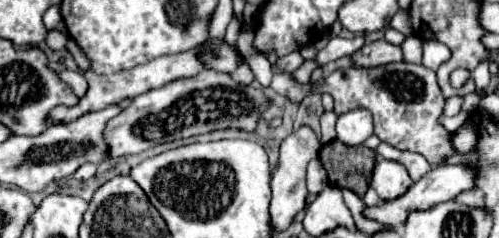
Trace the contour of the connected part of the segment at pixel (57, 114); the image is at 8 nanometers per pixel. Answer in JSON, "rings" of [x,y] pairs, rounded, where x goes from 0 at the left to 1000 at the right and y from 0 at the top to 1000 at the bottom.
{"rings":[[[423,164],[415,181],[407,181],[403,197],[395,206],[383,206],[383,214],[367,214],[359,231],[327,231],[319,248],[307,248],[303,265],[291,265],[291,273],[279,273],[279,282],[267,282],[267,290],[251,290],[251,298],[238,298],[238,307],[226,307],[226,315],[190,315],[186,298],[166,298],[178,366],[170,382],[170,399],[158,416],[158,433],[134,450],[134,441],[114,441],[102,458],[98,475],[98,508],[106,525],[134,525],[150,500],[158,500],[158,483],[170,483],[174,466],[202,466],[206,450],[218,450],[218,441],[234,441],[251,416],[271,416],[275,399],[287,399],[311,366],[327,366],[335,349],[347,349],[351,332],[371,332],[371,324],[391,324],[403,290],[407,290],[407,265],[403,265],[403,239],[411,214],[435,231],[439,197],[447,189],[447,164]]]}

